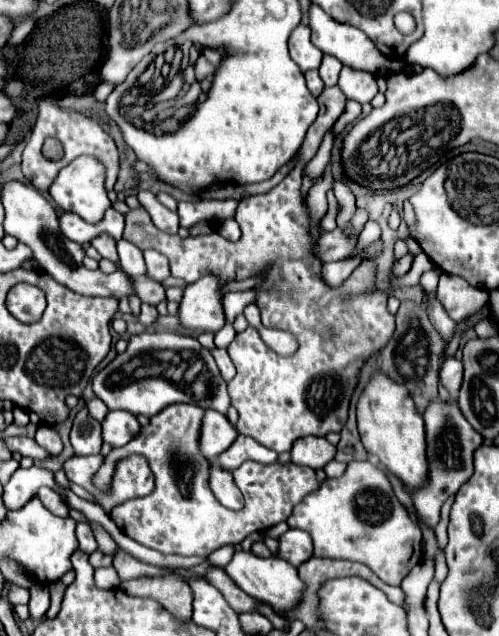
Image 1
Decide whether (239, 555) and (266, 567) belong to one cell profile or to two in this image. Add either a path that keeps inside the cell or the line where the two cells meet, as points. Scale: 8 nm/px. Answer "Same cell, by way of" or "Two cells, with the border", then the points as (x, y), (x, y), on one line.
Same cell, by way of (251, 563)

